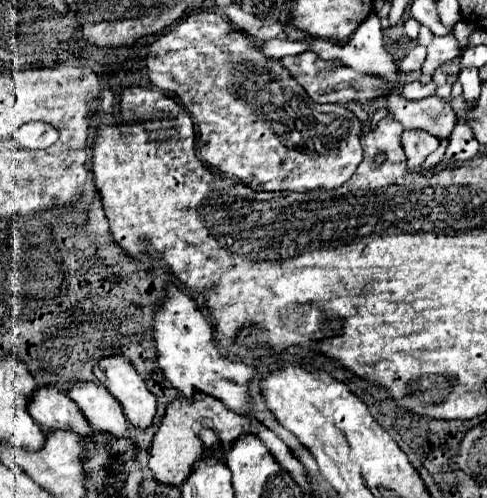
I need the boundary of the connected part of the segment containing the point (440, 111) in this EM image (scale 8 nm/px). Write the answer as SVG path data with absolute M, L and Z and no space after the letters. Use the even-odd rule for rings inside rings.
M399 95L385 97L389 113L405 127L405 129L425 129L431 135L445 139L451 135L457 115L447 99L441 99L437 95L425 97L421 101L409 101Z

